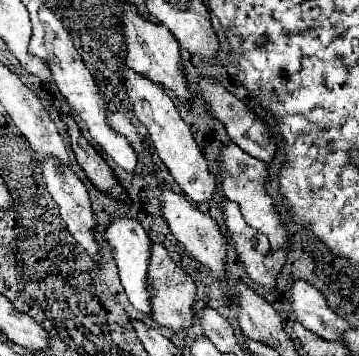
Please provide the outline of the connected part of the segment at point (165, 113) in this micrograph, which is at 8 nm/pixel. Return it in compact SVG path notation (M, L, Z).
M123 67L123 75L125 75L125 91L135 107L135 115L137 119L147 127L149 137L157 149L157 155L161 157L161 161L165 163L165 167L169 169L169 173L173 175L173 179L179 183L181 191L193 201L193 203L209 203L215 195L215 187L217 181L209 171L207 159L201 151L201 147L195 143L189 127L183 123L179 111L175 109L173 101L167 97L167 93L163 91L161 85L149 81L147 77L135 73L129 67Z

